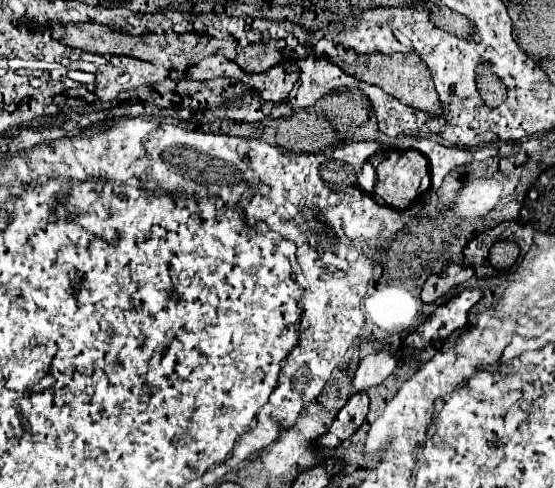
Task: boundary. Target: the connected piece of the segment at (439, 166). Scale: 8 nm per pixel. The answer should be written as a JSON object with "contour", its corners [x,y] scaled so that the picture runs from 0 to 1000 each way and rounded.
{"contour":[[[751,283],[748,303],[762,311],[773,332],[773,361],[777,361],[777,389],[795,381],[795,369],[820,344],[845,336],[852,328],[852,311],[823,299],[795,299],[777,283]]]}

